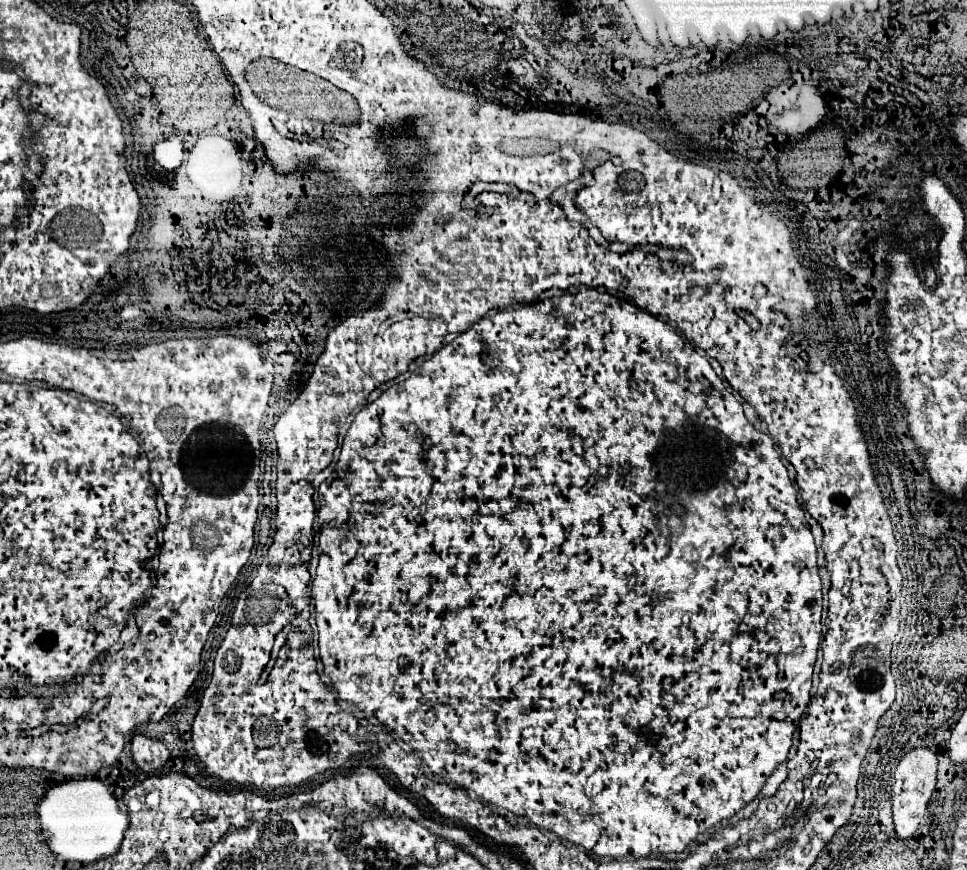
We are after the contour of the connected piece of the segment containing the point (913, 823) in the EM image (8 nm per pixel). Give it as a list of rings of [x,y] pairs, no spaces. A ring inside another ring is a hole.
[[[916,748],[898,758],[898,766],[894,766],[894,772],[888,780],[888,794],[892,802],[892,824],[896,826],[898,838],[912,838],[920,820],[924,818],[926,806],[930,802],[936,784],[936,764],[938,764],[936,754],[930,748]]]

